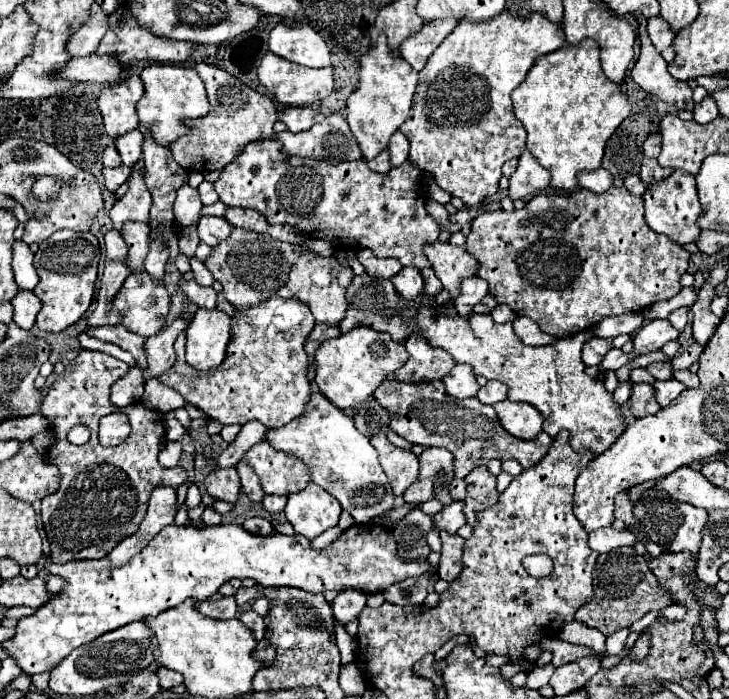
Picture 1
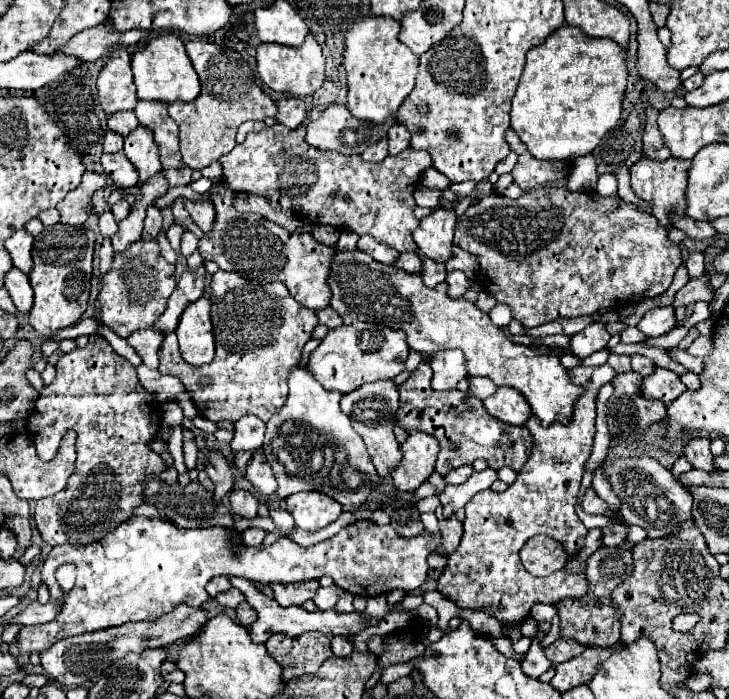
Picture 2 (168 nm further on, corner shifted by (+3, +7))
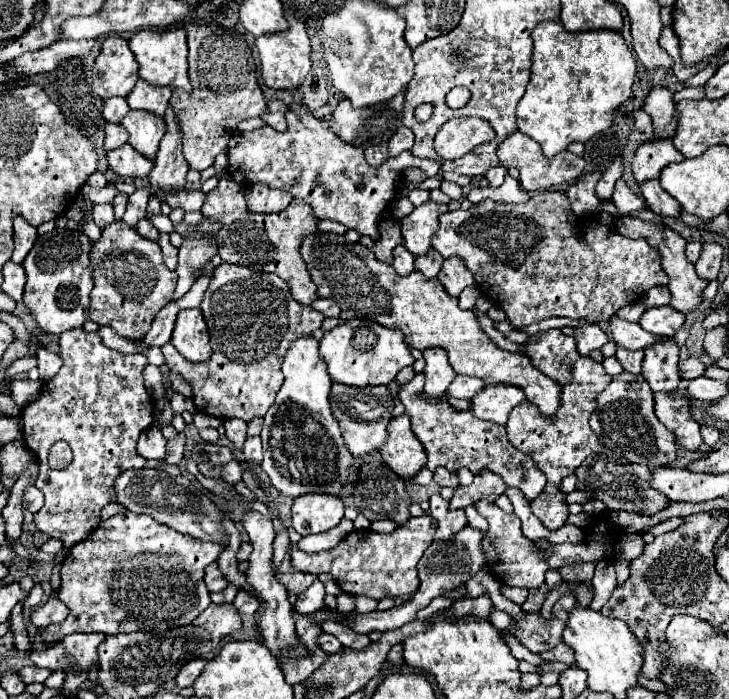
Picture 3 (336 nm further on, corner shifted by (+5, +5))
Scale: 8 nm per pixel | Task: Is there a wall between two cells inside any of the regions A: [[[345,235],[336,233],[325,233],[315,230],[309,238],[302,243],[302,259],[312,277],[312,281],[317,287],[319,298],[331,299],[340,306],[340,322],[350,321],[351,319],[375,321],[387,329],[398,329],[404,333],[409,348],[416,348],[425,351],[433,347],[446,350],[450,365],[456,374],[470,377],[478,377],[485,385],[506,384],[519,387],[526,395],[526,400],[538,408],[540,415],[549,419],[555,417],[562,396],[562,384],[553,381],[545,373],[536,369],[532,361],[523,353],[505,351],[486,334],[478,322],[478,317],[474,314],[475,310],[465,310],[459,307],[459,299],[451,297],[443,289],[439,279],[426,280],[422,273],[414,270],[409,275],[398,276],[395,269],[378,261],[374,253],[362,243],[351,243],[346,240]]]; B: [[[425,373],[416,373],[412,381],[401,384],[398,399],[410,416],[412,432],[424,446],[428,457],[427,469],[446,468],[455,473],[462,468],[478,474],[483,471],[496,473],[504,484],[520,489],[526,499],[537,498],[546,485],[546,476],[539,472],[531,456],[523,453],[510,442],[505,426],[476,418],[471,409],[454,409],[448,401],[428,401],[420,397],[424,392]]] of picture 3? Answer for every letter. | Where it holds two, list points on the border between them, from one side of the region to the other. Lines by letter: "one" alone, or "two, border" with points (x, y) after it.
A: one
B: one

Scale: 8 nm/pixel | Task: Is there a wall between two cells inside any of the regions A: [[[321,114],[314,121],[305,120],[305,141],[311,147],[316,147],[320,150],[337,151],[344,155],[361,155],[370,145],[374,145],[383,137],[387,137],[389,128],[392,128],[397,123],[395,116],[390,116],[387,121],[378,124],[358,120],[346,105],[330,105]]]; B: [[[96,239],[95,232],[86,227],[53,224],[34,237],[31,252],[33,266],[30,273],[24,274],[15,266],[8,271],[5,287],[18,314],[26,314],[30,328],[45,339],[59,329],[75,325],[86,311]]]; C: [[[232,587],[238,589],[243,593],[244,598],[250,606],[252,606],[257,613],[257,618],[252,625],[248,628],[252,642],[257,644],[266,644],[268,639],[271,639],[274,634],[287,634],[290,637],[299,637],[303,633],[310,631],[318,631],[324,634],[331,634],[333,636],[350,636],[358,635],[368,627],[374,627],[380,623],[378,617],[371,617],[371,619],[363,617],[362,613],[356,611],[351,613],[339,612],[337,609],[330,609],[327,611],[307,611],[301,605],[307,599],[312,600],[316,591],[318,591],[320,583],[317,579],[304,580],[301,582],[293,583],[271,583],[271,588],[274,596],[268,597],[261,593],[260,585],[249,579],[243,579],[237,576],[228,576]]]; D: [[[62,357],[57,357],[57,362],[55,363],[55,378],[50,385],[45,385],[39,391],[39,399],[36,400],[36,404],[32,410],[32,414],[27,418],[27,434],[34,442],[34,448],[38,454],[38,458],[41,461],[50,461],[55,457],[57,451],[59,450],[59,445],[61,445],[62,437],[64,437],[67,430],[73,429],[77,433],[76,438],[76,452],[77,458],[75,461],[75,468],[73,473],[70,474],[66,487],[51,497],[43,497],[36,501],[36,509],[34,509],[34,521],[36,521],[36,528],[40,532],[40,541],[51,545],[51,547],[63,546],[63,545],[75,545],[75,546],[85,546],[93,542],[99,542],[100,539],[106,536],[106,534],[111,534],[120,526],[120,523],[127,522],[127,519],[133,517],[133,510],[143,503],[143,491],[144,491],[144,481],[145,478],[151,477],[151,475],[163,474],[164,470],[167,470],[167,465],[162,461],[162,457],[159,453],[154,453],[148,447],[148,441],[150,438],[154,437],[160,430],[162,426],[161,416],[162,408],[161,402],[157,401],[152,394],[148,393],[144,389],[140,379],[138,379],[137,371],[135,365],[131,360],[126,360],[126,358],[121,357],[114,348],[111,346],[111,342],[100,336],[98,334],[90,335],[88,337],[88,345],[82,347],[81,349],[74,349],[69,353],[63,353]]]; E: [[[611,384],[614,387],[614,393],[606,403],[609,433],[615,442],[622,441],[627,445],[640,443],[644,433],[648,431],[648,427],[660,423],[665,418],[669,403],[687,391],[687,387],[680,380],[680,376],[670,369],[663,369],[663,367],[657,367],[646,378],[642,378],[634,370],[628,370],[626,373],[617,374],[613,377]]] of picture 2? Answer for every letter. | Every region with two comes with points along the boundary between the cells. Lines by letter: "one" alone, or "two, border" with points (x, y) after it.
A: one
B: two, border (28, 274), (27, 277), (33, 292), (33, 302), (27, 315)
C: two, border (273, 596), (283, 606), (291, 604), (300, 606)
D: one
E: two, border (643, 378), (640, 384), (641, 392), (648, 397), (661, 400), (667, 405)

